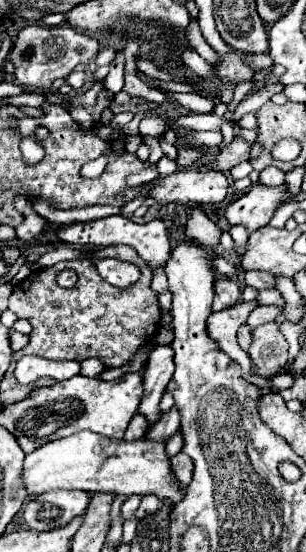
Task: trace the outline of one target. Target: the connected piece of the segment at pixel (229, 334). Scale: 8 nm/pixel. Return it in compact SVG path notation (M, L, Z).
M239 303L235 305L233 309L225 309L225 311L219 311L219 313L211 313L209 319L207 319L207 331L209 331L209 337L233 359L241 365L243 369L243 377L247 381L251 381L253 385L259 385L259 387L267 387L263 385L265 379L255 379L249 375L249 369L251 369L251 357L247 351L241 351L239 349L239 343L237 343L237 329L247 321L247 315L249 311L255 307L255 303Z

